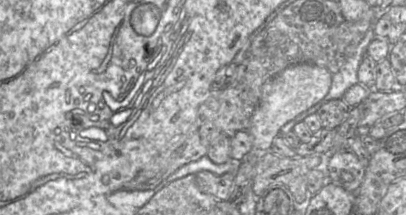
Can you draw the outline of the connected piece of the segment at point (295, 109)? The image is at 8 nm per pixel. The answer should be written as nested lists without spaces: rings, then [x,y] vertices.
[[[302,63],[290,66],[270,79],[262,88],[259,104],[254,110],[248,128],[254,151],[269,151],[284,124],[324,99],[330,90],[332,75],[333,73],[325,67]]]

